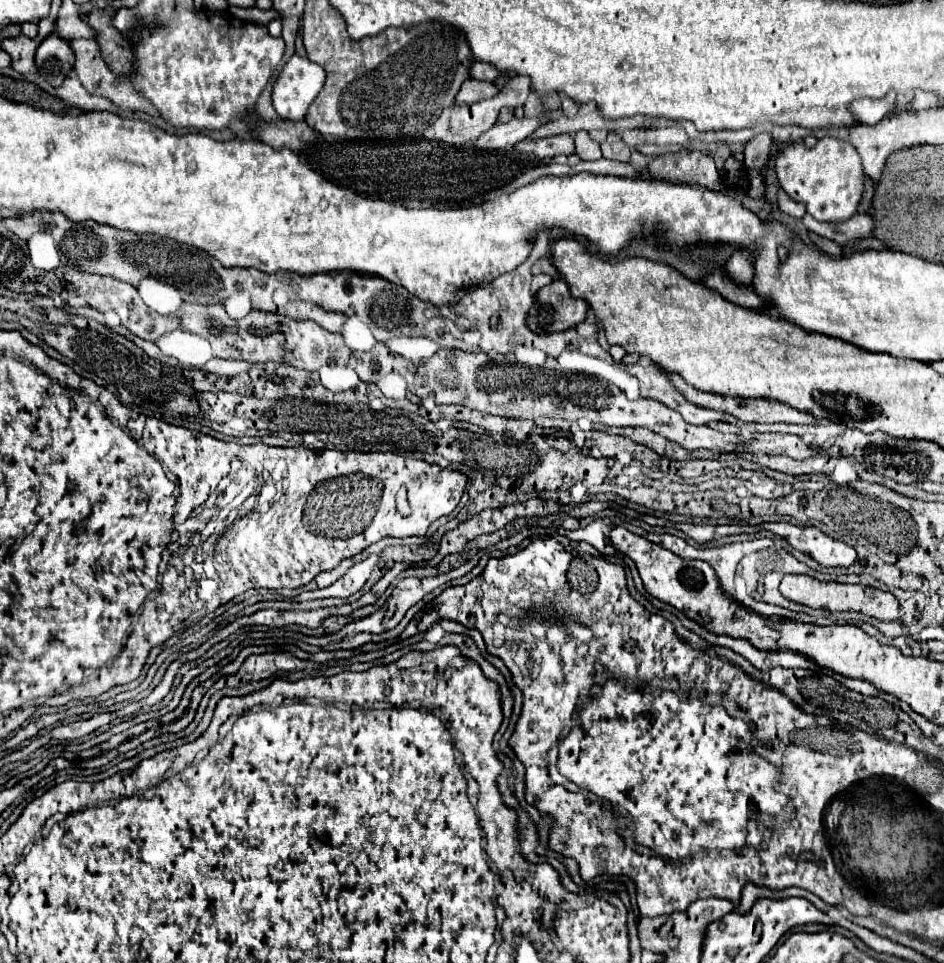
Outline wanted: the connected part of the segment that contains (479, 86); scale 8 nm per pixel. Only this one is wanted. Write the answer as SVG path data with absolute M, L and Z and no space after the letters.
M468 78L458 96L456 96L456 102L458 104L474 104L478 100L484 100L484 98L492 98L494 94L498 94L498 88L492 84L492 82L482 82L482 80L474 80L474 78Z

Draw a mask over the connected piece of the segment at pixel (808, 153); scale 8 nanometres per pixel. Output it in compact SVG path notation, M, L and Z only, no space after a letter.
M826 136L816 146L806 148L802 142L786 144L774 162L776 178L794 202L802 202L806 212L820 222L846 222L858 208L864 192L864 168L858 152L850 142Z

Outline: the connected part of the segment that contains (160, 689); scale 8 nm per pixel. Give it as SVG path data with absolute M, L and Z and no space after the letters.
M178 660L178 662L172 662L170 666L168 666L168 670L166 670L166 674L164 674L164 678L162 678L162 682L152 690L152 694L148 696L148 700L144 700L144 704L148 704L148 706L152 706L152 704L156 704L156 702L160 702L160 700L164 700L164 696L170 692L170 688L172 688L172 682L174 682L174 676L176 676L176 672L178 672L178 668L182 666L182 660Z

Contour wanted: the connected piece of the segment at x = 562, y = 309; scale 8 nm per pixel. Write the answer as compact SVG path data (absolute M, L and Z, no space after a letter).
M564 280L540 288L534 306L526 314L526 326L536 334L554 334L574 328L586 318L586 302L572 298Z

